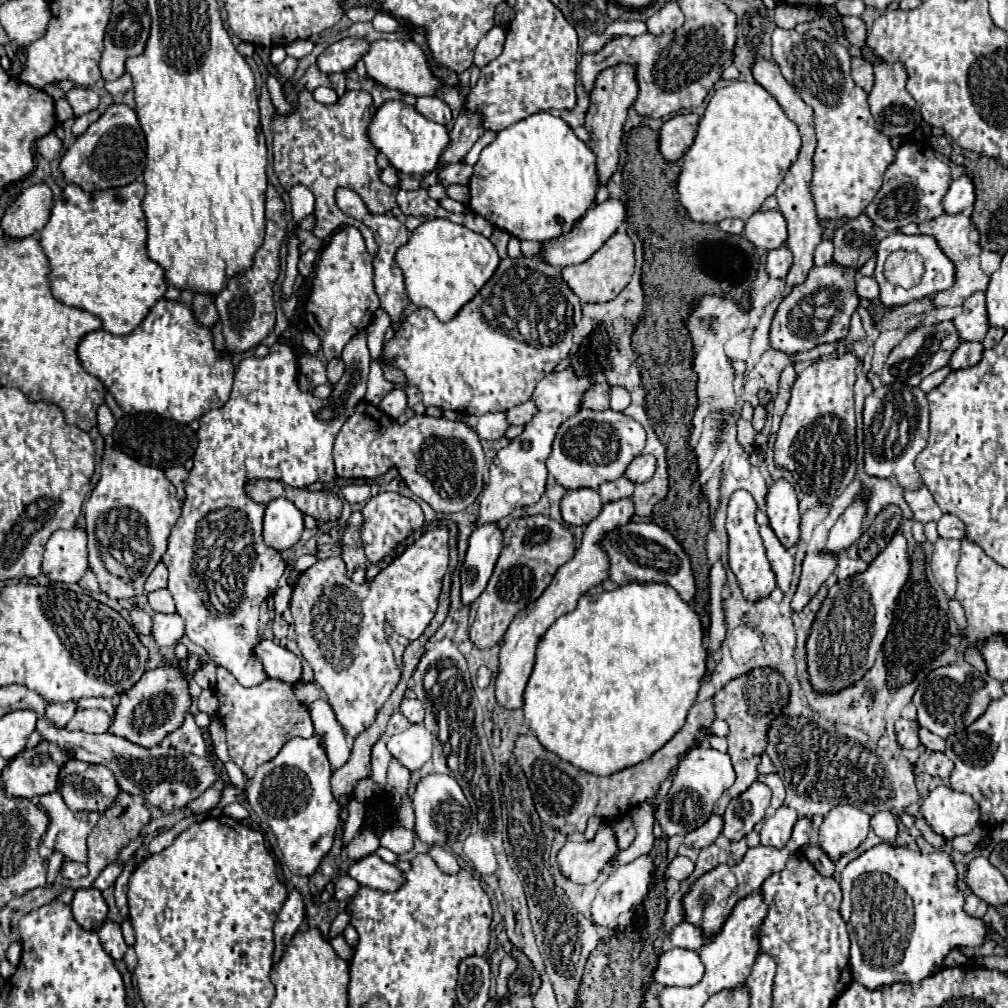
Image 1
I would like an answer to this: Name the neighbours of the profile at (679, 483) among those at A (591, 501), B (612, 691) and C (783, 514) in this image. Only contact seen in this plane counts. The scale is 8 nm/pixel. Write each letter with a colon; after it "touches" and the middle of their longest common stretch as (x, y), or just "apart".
A: apart
B: touches (698, 616)
C: apart

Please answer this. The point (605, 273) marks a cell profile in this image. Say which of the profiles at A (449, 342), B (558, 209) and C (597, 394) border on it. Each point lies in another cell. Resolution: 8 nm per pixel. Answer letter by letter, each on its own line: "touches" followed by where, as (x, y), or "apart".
A: touches (564, 281)
B: apart
C: apart

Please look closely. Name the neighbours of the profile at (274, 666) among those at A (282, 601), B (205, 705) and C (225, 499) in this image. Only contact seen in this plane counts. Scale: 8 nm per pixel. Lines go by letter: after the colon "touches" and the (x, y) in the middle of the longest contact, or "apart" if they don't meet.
A: apart
B: apart
C: touches (258, 659)

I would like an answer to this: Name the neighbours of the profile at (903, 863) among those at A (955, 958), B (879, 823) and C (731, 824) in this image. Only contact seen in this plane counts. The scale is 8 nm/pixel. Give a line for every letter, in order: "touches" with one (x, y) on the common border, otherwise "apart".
A: touches (947, 955)
B: touches (887, 843)
C: apart

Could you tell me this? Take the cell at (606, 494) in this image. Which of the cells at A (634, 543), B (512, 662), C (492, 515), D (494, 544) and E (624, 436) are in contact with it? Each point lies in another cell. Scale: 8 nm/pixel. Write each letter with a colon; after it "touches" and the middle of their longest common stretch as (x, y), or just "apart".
A: apart
B: touches (617, 499)
C: apart
D: apart
E: touches (609, 481)

